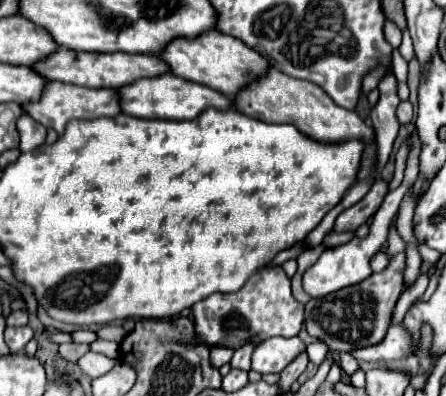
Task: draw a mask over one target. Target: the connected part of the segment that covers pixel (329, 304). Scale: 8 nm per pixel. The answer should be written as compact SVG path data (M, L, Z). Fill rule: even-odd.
M404 252L396 254L392 256L390 266L384 272L372 274L368 280L356 286L342 288L322 298L312 298L304 306L304 324L308 334L322 340L330 350L338 352L350 352L356 348L378 344L386 336L394 304L402 292L402 280L406 268L404 260L406 260Z

